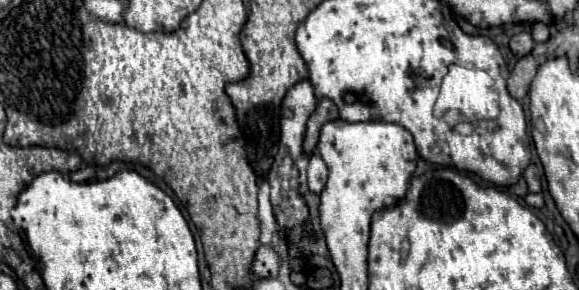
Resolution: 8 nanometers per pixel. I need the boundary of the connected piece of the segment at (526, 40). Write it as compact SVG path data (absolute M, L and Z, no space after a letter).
M522 31L522 33L518 33L518 35L512 35L512 39L510 39L510 49L512 49L512 53L518 55L518 57L528 55L528 53L532 51L532 47L534 47L534 39L532 39L532 35L526 33L526 31Z

